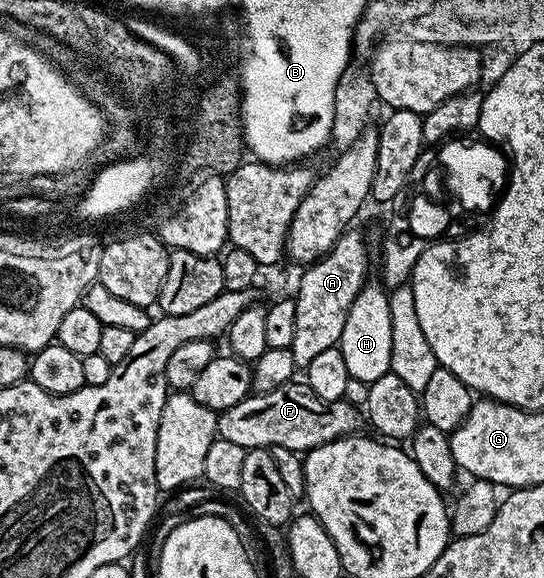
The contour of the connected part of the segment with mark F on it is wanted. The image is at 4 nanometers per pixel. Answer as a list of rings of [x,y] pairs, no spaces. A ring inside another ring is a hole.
[[[293,380],[286,383],[285,386],[279,386],[265,394],[250,393],[241,402],[218,414],[216,428],[219,437],[231,440],[234,444],[242,444],[242,448],[246,451],[281,446],[297,452],[307,452],[322,444],[330,444],[339,438],[355,435],[359,431],[356,429],[359,428],[360,422],[362,426],[361,411],[357,407],[356,410],[348,403],[348,400],[327,402],[318,396],[314,396],[314,392],[303,381]]]

